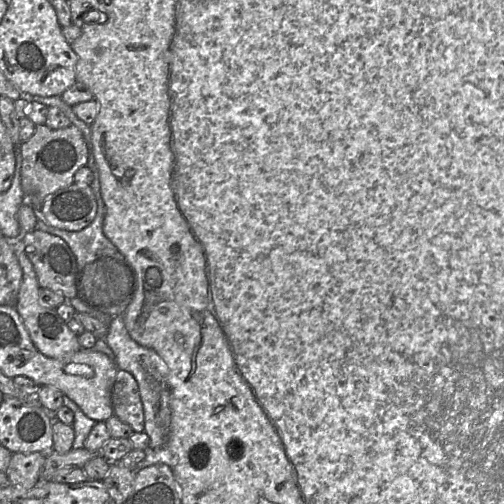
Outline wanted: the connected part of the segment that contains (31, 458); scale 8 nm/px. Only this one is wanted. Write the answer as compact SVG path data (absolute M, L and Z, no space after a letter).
M12 453L6 475L9 484L15 488L32 488L41 481L47 453Z

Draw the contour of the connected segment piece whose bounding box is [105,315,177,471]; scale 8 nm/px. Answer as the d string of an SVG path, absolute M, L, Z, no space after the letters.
M122 315L113 316L105 341L115 356L115 363L119 370L131 373L139 387L144 411L144 431L149 436L149 445L145 449L145 458L137 465L136 471L159 463L167 464L173 468L177 464L177 459L169 450L171 393L168 369L164 360L154 350L138 344L131 338Z

